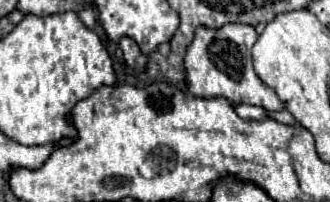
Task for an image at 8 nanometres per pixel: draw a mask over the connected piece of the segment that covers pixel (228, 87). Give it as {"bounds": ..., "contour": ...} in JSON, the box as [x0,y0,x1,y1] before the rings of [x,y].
{"bounds":[184,24,284,112],"contour":[[[226,24],[218,30],[198,28],[194,42],[188,46],[184,58],[190,92],[200,98],[224,96],[236,104],[256,104],[262,106],[266,112],[284,110],[284,102],[270,88],[266,88],[254,72],[252,46],[256,44],[256,40],[258,36],[254,28],[246,24]]]}

